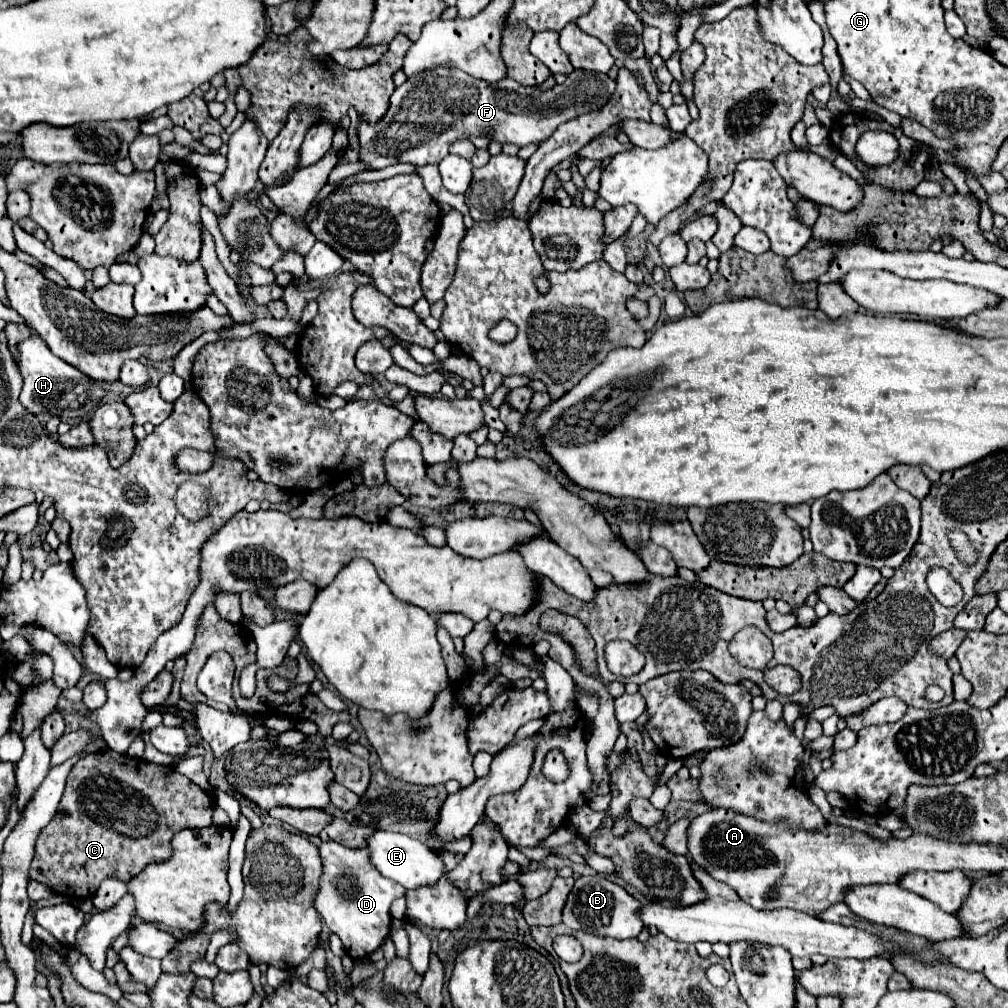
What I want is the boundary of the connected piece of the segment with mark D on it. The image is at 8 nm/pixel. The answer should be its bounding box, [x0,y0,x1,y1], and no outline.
[315,842,405,958]

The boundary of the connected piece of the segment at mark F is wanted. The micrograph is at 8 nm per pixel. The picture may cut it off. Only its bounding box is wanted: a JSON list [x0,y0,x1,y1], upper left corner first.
[359,68,615,170]

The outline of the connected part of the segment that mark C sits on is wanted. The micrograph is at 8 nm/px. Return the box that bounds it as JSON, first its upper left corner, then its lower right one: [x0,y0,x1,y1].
[29,748,215,898]

